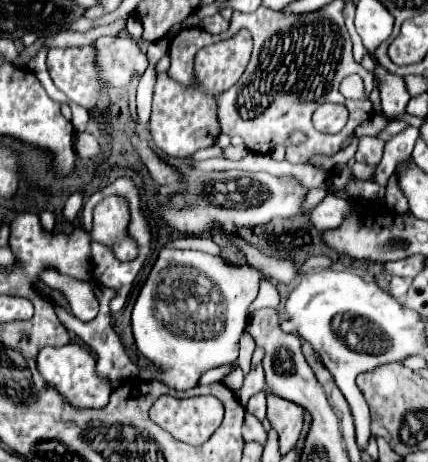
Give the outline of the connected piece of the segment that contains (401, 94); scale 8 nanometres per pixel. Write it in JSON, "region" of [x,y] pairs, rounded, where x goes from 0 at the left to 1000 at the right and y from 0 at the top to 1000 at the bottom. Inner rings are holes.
{"region":[[[883,132],[874,141],[874,162],[883,162],[888,180],[883,180],[883,193],[888,193],[888,214],[893,214],[893,236],[907,253],[921,253],[921,249],[939,249],[949,240],[949,227],[958,219],[958,206],[949,197],[949,184],[944,184],[944,171],[935,162],[921,162],[911,158],[902,145],[893,145]]]}

